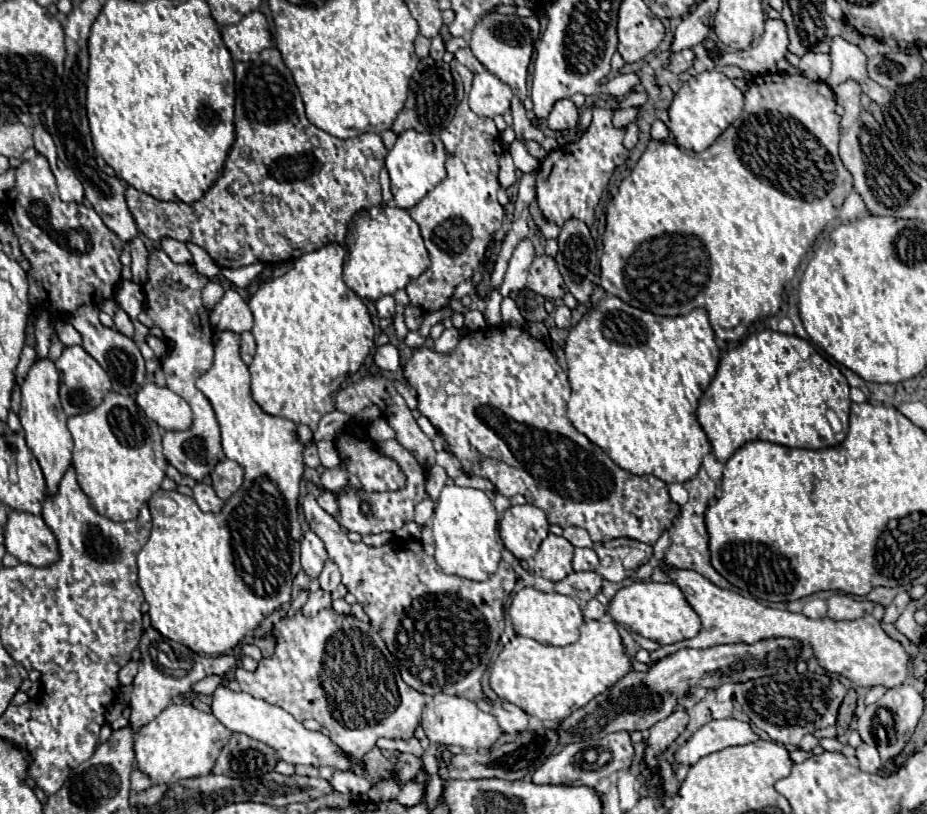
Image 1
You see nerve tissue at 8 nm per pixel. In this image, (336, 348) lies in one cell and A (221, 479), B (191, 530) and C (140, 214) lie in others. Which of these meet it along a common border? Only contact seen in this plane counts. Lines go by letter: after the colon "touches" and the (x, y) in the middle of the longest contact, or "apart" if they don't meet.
A: apart
B: touches (260, 405)
C: touches (316, 249)

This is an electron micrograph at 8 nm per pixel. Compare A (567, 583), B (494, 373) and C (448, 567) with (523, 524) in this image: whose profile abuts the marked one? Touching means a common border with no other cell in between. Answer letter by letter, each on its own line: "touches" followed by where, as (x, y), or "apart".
A: apart
B: touches (540, 509)
C: touches (496, 534)

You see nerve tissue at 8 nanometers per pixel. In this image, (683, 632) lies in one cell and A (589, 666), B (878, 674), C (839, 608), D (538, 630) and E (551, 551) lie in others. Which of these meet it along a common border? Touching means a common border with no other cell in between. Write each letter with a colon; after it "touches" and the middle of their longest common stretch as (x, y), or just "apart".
A: touches (612, 620)
B: touches (692, 609)
C: apart
D: apart
E: apart

